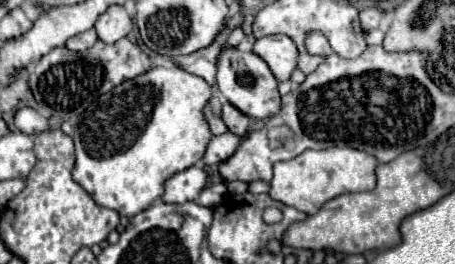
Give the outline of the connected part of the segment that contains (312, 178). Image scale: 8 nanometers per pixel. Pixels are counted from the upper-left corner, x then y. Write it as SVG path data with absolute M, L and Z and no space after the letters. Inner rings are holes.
M330 147L330 149L322 149L322 151L308 149L302 155L294 157L292 161L274 165L274 177L270 181L268 195L274 201L296 207L298 211L302 211L306 215L312 215L326 201L330 201L338 195L372 191L376 185L376 175L374 175L376 165L378 165L378 161L372 155L352 149L352 147Z

